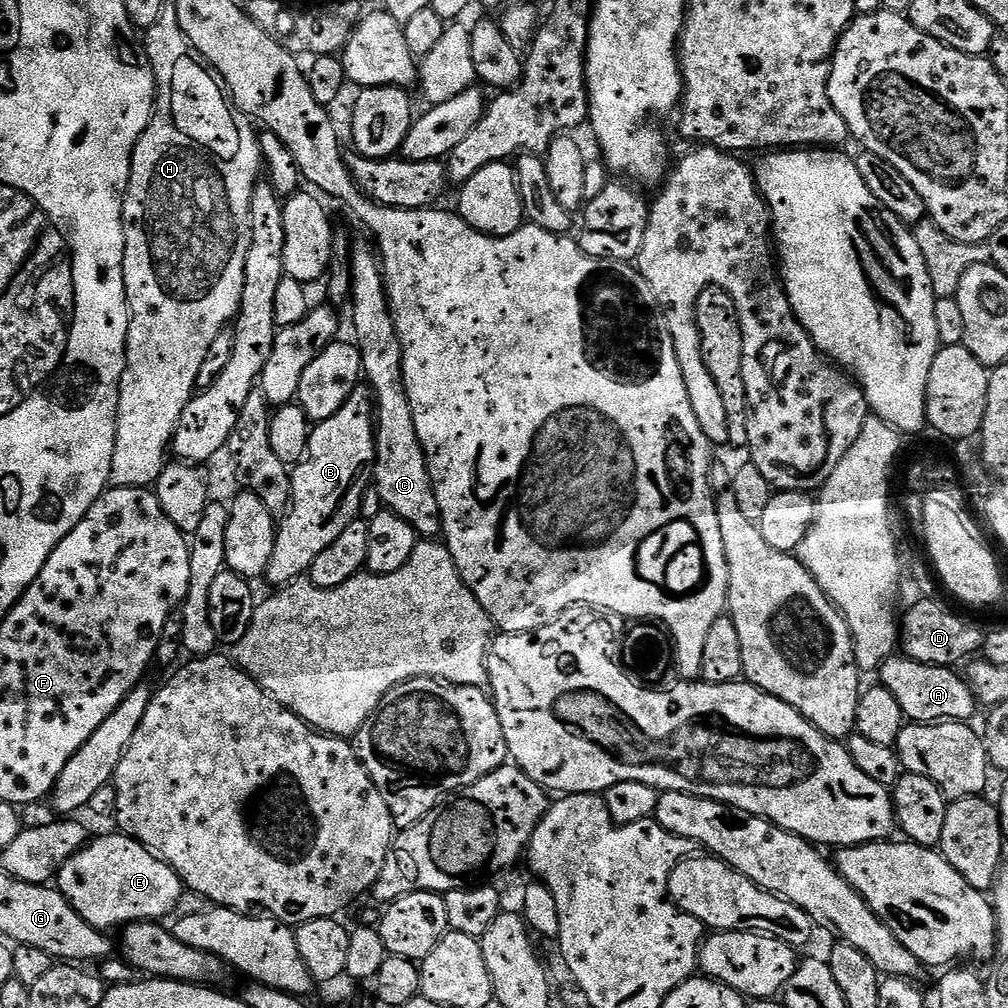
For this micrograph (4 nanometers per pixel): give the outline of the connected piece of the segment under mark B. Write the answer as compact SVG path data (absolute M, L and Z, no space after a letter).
M357 386L350 394L350 398L346 398L346 402L342 406L342 410L338 410L338 414L334 414L330 418L319 421L309 431L308 434L308 451L304 453L303 460L291 469L292 474L292 503L288 506L288 513L279 521L276 529L276 541L274 542L274 554L270 554L270 566L266 573L266 580L276 584L272 586L283 586L293 583L305 575L311 569L314 558L318 558L318 554L322 554L322 550L326 550L326 546L330 546L330 542L334 542L334 538L338 538L338 534L342 534L342 530L346 530L346 526L350 526L350 522L360 516L360 499L363 498L363 491L373 483L374 469L376 467L376 417L368 414L368 416L360 416L360 412L371 413L374 408L374 397L367 387Z

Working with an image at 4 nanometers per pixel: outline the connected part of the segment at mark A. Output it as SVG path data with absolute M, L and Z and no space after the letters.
M893 654L880 665L878 669L879 683L890 694L894 694L898 706L902 706L905 721L913 724L939 724L941 722L968 722L978 709L976 695L972 693L972 687L968 685L963 675L956 673L955 667L939 668L933 664L922 664L917 660L910 660L902 654Z

